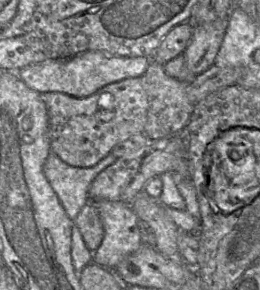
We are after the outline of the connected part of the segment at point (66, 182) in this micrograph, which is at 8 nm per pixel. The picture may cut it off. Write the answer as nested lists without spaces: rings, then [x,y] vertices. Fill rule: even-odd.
[[[50,151],[43,165],[43,172],[71,220],[74,220],[89,202],[88,191],[94,179],[116,160],[111,152],[95,166],[79,168],[66,164]]]

